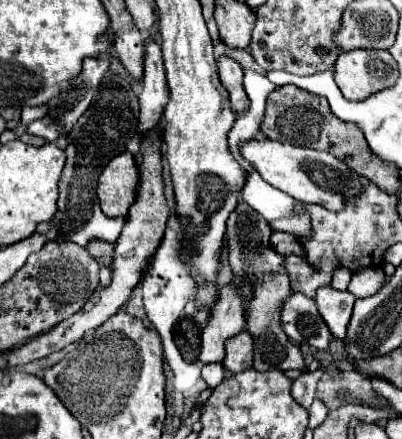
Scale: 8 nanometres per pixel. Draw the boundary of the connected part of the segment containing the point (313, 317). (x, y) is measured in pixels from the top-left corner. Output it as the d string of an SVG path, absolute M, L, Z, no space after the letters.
M290 294L280 310L280 322L292 342L306 342L318 350L326 350L332 336L322 322L322 316L312 298L304 294Z

